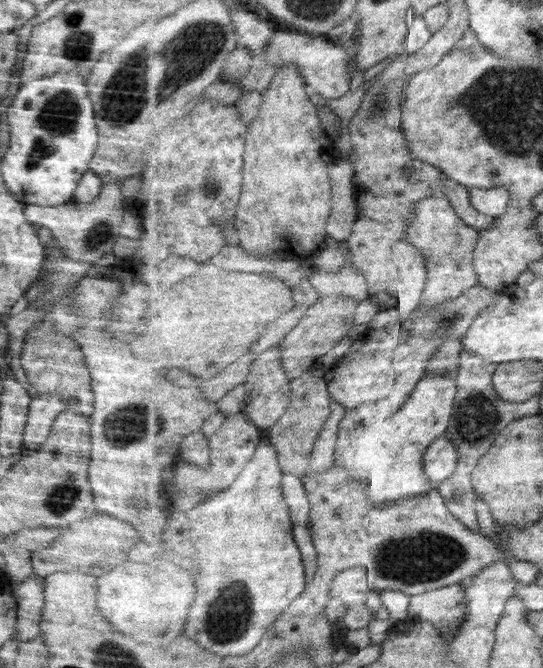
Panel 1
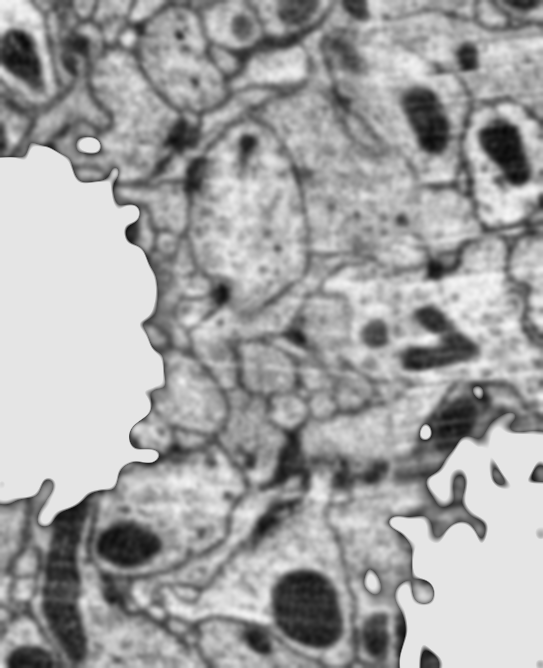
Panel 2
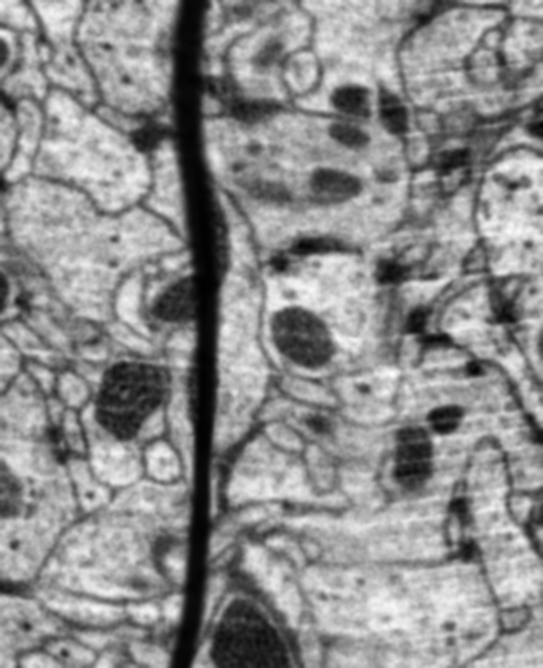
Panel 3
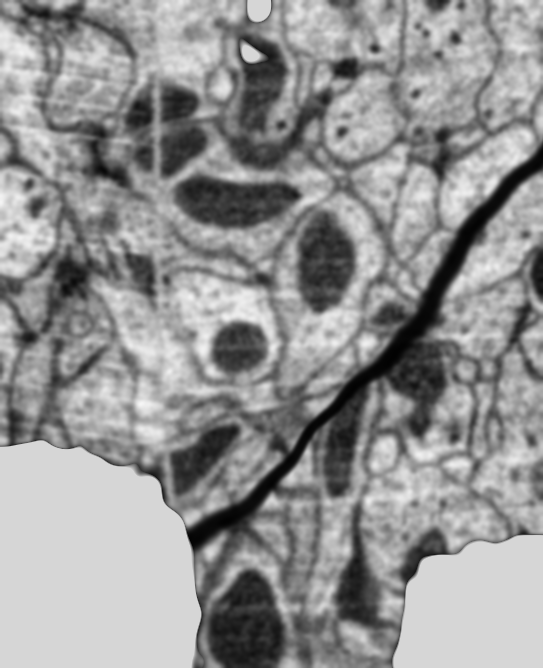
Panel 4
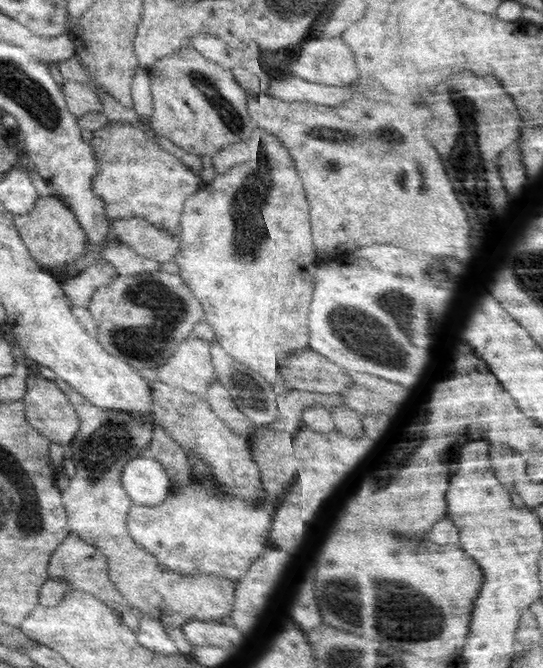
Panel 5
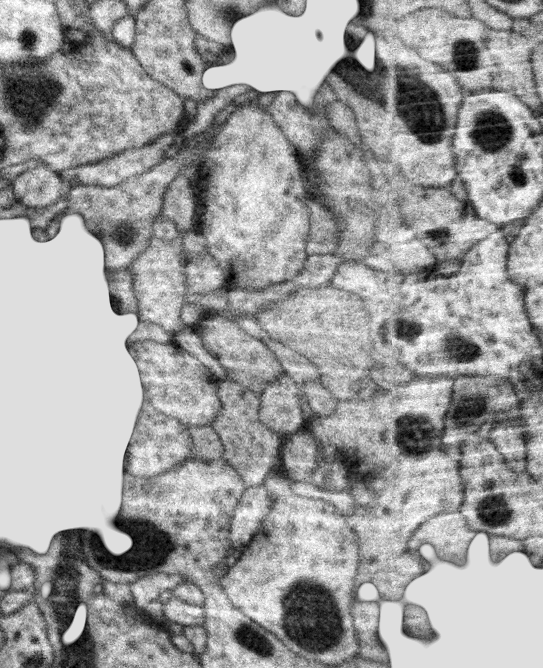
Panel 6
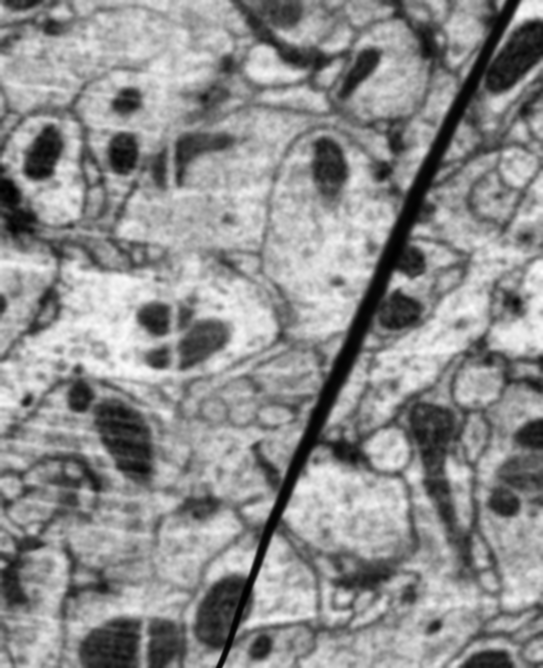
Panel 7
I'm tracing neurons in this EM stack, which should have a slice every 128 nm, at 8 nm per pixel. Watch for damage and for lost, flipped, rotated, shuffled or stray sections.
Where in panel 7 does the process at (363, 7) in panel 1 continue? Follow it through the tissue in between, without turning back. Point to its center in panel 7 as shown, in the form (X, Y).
(388, 66)

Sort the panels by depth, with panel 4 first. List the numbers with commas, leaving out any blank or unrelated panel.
4, 3, 5, 7, 2, 6, 1

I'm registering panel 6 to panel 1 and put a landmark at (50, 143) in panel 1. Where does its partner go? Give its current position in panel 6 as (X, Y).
(493, 154)

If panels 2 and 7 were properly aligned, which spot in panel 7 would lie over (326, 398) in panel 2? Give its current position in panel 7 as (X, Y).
(242, 397)

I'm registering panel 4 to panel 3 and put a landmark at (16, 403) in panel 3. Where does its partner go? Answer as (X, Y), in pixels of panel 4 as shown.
(529, 385)

